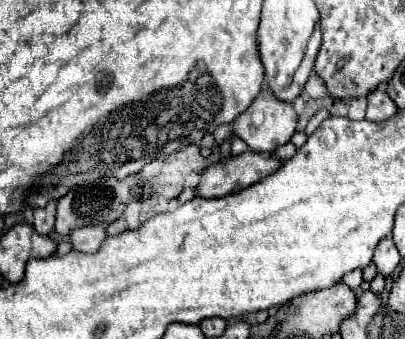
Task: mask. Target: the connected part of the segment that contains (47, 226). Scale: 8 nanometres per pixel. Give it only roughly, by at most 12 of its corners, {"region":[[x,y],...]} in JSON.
{"region":[[55,205],[35,209],[33,227],[37,233],[49,235],[55,225]]}

